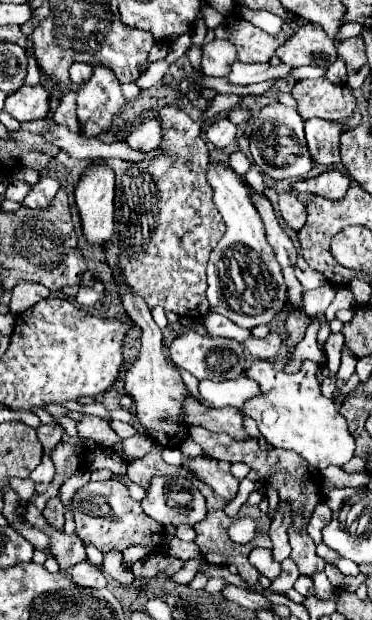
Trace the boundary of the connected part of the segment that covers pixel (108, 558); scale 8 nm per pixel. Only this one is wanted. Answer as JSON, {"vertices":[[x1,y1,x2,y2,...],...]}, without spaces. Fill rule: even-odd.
{"vertices":[[105,552,103,570,105,570,107,574,111,574,115,580,119,580,121,584,133,582,133,574,123,572,123,568,121,568,121,560,123,560,123,552]]}

